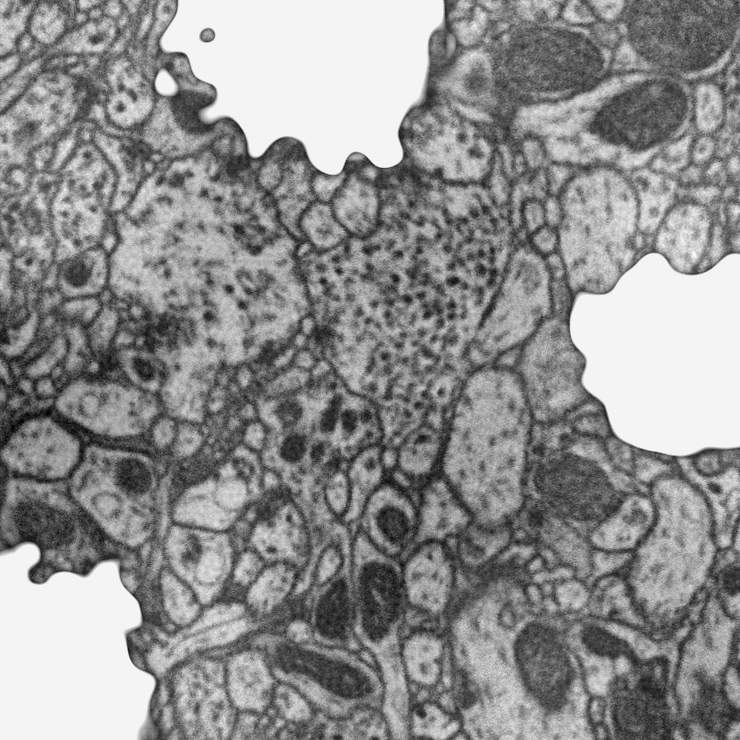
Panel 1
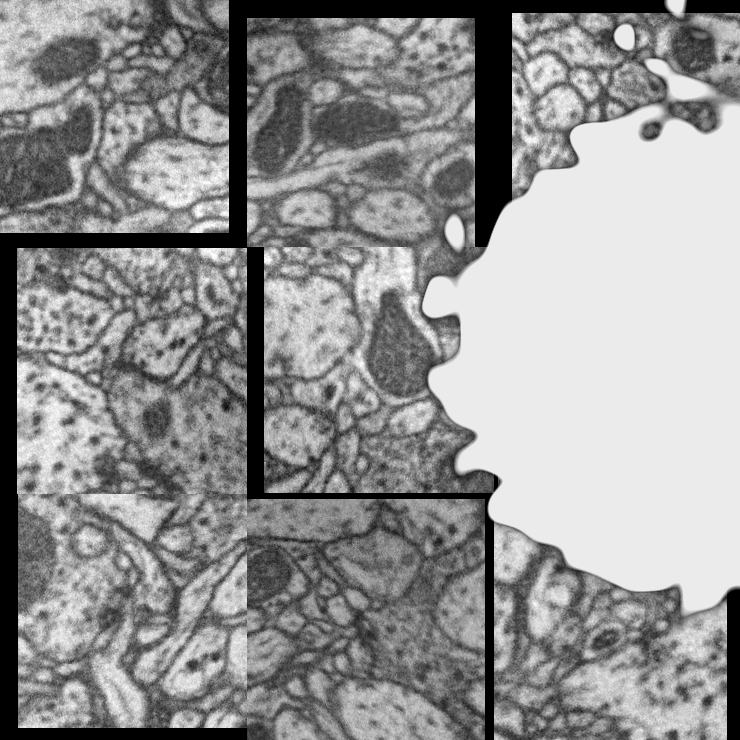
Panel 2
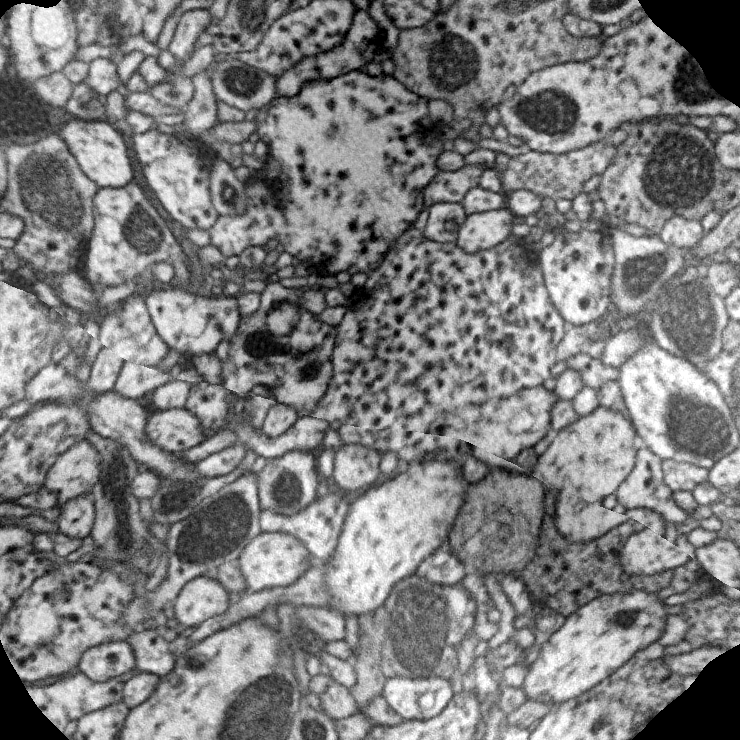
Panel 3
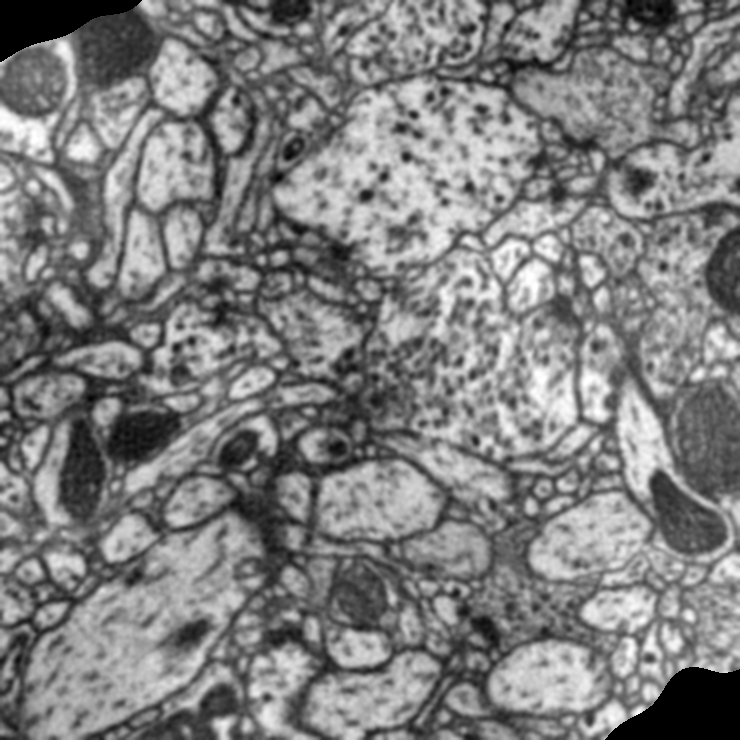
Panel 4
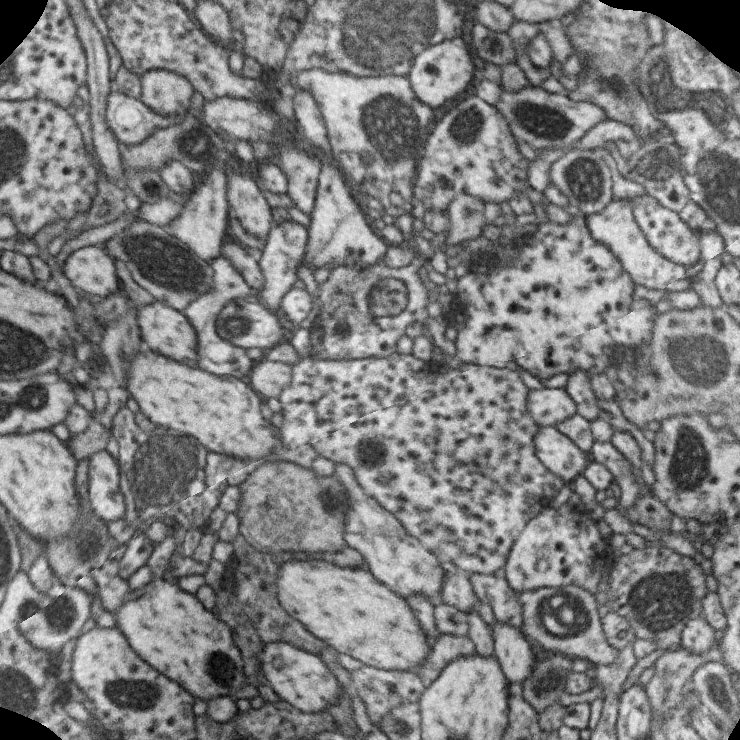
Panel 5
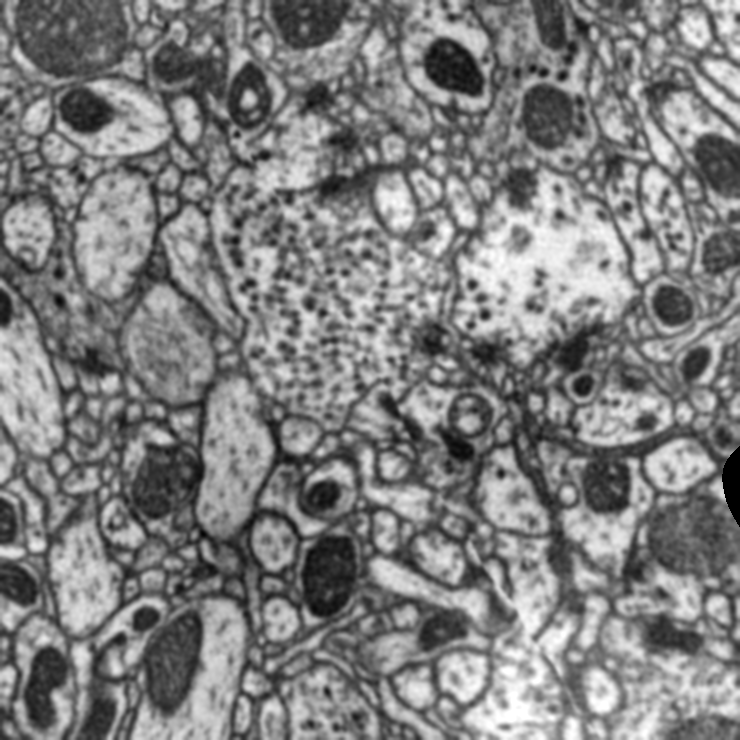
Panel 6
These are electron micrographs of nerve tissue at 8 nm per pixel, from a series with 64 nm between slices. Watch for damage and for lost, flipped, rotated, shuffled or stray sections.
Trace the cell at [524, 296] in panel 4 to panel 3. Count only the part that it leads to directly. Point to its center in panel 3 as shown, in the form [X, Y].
[484, 230]

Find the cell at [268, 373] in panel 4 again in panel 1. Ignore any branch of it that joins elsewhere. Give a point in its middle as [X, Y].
[336, 490]

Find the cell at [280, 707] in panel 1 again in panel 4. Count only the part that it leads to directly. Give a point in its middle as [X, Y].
[33, 443]

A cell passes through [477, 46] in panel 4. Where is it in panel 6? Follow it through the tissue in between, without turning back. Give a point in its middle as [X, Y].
[662, 200]

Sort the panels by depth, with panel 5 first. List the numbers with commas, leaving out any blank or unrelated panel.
5, 6, 3, 1, 2, 4

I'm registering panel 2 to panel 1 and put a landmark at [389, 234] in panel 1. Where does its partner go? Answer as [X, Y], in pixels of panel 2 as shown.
[539, 134]

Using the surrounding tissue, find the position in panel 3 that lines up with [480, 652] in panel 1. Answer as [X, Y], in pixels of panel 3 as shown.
[238, 650]

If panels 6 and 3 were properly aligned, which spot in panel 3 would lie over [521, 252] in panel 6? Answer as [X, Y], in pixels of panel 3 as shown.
[379, 170]

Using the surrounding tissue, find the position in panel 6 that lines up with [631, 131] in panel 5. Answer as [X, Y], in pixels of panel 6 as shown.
[739, 293]

